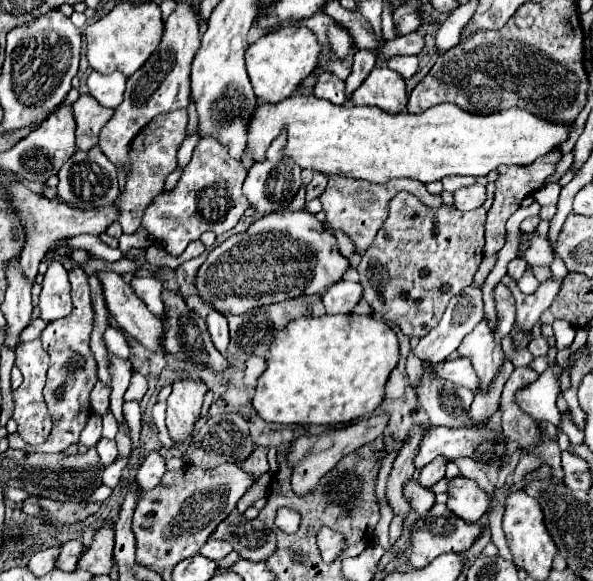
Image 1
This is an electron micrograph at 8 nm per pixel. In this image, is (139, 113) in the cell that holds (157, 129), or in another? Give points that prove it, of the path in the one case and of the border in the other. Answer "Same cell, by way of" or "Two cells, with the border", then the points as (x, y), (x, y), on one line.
Two cells, with the border (127, 177), (131, 172), (129, 153), (134, 138), (156, 116), (187, 109)

